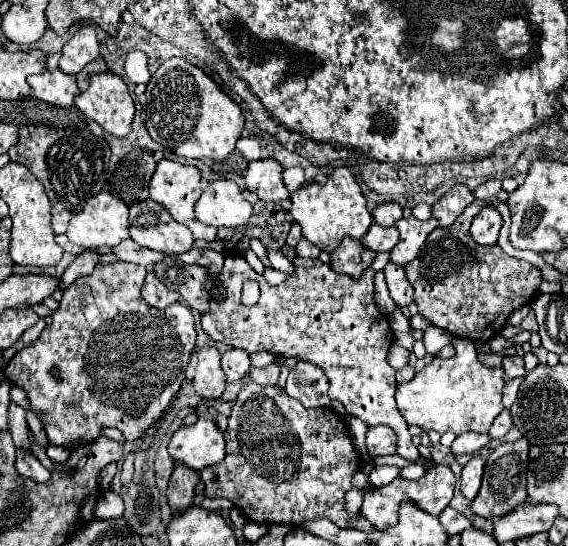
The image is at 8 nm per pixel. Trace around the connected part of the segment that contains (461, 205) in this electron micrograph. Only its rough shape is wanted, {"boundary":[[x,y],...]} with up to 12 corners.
{"boundary":[[455,184],[433,204],[433,218],[449,226],[475,200],[465,184]]}

